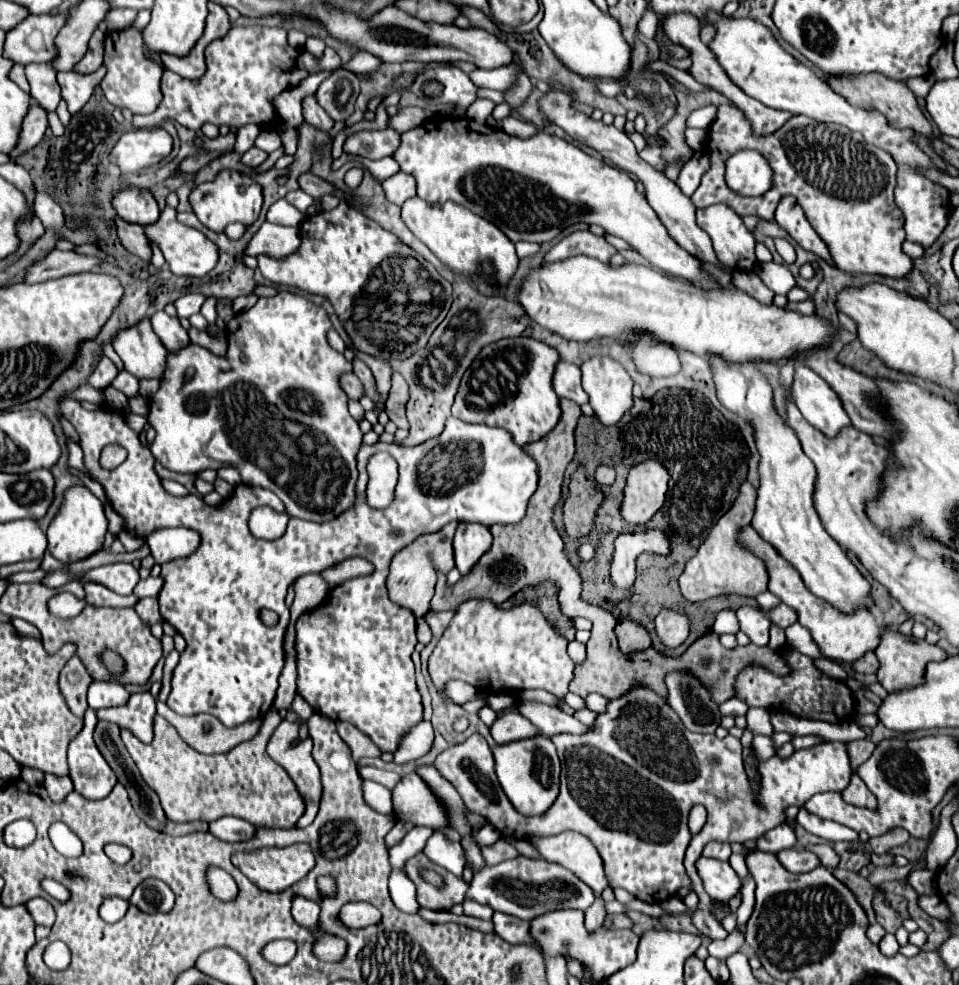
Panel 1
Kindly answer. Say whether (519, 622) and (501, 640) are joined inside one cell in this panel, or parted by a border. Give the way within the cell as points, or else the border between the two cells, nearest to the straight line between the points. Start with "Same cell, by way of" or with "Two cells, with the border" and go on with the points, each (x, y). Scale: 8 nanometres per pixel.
Same cell, by way of (510, 627)

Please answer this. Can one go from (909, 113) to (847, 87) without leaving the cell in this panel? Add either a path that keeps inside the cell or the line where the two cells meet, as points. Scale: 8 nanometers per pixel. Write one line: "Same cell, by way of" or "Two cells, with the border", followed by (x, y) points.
Same cell, by way of (900, 107)

